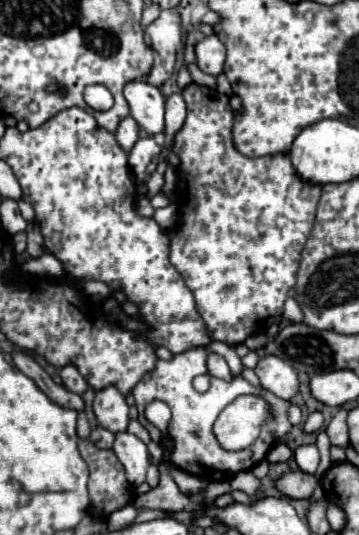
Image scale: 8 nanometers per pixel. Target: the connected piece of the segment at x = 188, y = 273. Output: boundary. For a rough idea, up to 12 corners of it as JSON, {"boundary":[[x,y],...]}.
{"boundary":[[192,82],[170,262],[212,338],[282,320],[322,184]]}

